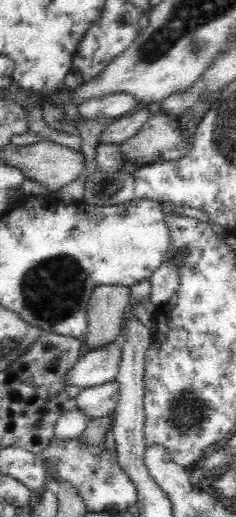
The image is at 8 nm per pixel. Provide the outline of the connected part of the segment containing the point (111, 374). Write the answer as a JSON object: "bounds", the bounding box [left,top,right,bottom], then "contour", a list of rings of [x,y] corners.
{"bounds":[66,339,122,389],"contour":[[[117,339],[96,349],[85,349],[74,368],[68,372],[66,383],[83,389],[115,380],[122,357],[122,342]]]}

